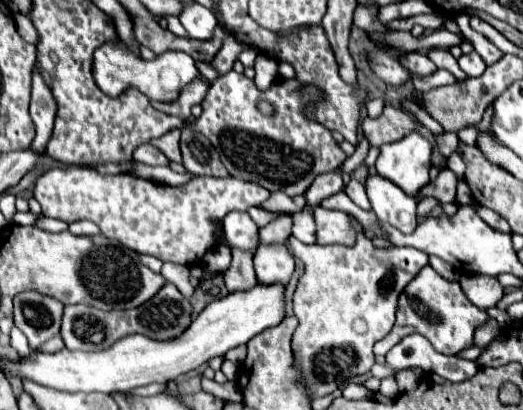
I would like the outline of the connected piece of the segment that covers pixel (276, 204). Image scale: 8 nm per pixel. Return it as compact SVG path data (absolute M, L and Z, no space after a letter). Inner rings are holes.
M281 191L271 193L271 197L267 199L267 203L263 203L261 207L267 209L267 211L283 211L283 213L295 213L295 211L299 211L299 207L291 201L291 197L287 197Z

